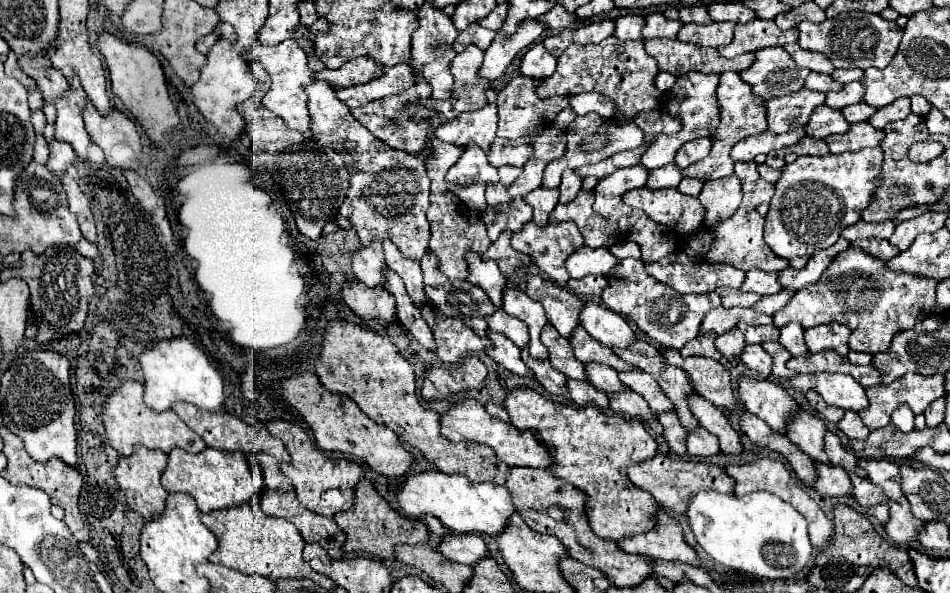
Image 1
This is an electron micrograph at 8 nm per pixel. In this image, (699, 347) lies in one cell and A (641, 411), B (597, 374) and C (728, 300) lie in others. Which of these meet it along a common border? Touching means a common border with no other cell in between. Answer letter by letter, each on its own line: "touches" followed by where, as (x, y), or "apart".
A: apart
B: apart
C: apart

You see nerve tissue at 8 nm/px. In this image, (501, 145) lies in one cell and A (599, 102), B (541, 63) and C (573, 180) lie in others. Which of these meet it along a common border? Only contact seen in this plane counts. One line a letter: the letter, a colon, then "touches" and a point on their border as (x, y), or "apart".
A: apart
B: apart
C: apart

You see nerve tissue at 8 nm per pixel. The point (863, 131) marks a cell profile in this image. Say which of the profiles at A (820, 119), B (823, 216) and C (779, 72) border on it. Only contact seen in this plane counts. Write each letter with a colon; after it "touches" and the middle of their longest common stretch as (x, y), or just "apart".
A: touches (837, 133)
B: touches (854, 151)
C: apart

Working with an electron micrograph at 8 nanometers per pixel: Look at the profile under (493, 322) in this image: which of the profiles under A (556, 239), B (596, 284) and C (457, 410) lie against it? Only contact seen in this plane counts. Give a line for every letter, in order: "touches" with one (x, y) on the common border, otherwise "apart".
A: apart
B: apart
C: apart

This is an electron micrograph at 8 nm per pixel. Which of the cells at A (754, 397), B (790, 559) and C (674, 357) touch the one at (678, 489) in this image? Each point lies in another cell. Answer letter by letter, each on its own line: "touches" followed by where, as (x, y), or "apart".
A: apart
B: touches (702, 489)
C: apart

